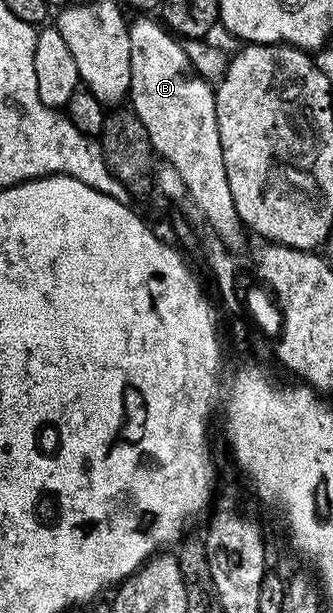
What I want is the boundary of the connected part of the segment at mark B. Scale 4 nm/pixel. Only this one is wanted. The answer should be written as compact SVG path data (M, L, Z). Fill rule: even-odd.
M150 16L138 19L138 23L130 26L132 84L129 105L140 124L148 128L155 155L165 165L180 172L189 201L194 201L195 208L227 242L227 247L238 246L244 227L236 212L236 200L232 200L228 168L224 168L224 144L220 144L215 87L196 76L185 45L161 21L153 22L154 18Z

